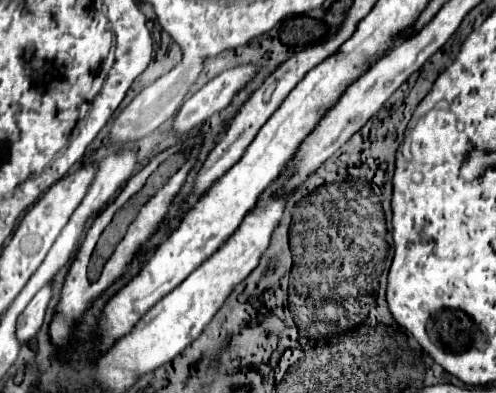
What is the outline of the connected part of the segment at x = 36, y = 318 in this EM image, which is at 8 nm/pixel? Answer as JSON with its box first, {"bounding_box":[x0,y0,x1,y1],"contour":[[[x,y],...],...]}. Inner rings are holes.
{"bounding_box":[17,282,53,344],"contour":[[[49,282],[47,286],[43,286],[43,290],[39,290],[33,296],[29,306],[21,312],[21,316],[17,320],[17,338],[21,344],[27,344],[39,332],[43,318],[45,318],[47,304],[51,300],[51,292],[53,292],[53,284]]]}

